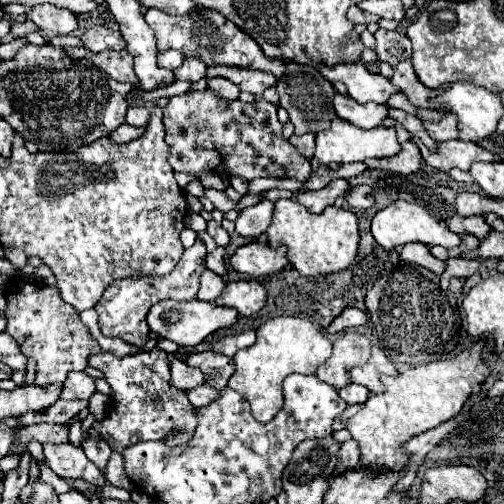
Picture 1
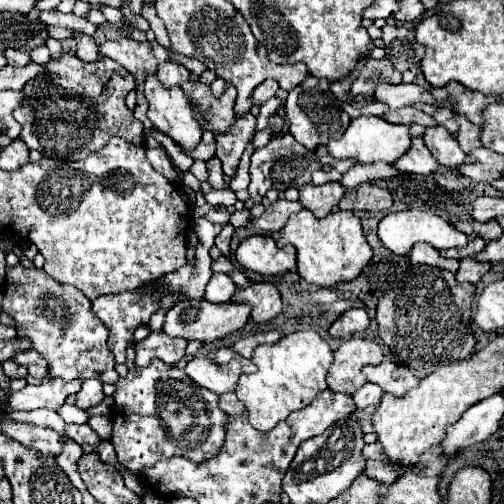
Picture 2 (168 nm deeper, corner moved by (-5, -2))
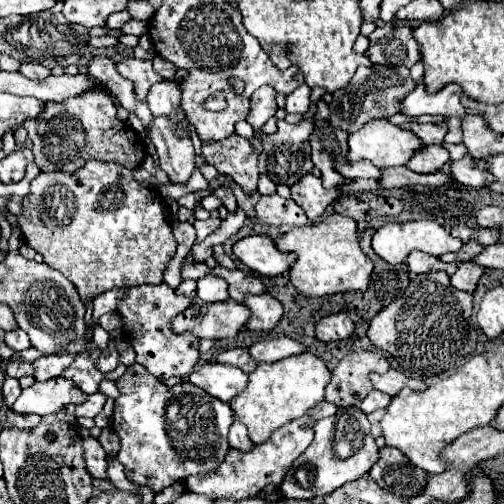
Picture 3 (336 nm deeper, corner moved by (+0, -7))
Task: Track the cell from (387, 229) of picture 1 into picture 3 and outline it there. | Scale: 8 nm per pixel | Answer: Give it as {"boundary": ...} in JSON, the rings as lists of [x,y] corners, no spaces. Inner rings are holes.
{"boundary":[[[412,220],[412,222],[388,222],[382,228],[376,230],[374,238],[372,238],[372,248],[374,252],[384,258],[390,264],[400,264],[404,262],[404,258],[412,252],[412,250],[420,250],[426,254],[434,254],[434,256],[442,256],[446,252],[458,252],[462,248],[462,240],[450,236],[450,232],[446,232],[440,224],[436,224],[434,220]]]}

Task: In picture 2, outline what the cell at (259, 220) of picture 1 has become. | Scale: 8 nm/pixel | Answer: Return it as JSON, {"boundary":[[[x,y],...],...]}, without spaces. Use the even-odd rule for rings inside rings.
{"boundary":[[[277,199],[271,203],[265,213],[259,219],[253,219],[255,227],[261,231],[281,231],[287,223],[287,219],[295,213],[299,213],[303,205],[299,201],[287,201],[287,199]]]}

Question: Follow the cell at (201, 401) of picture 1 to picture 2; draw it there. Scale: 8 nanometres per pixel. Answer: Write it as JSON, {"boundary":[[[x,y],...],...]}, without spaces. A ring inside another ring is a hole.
{"boundary":[[[233,393],[219,395],[219,405],[221,405],[221,409],[223,409],[227,415],[231,415],[231,417],[235,417],[235,415],[245,415],[243,403],[241,403]]]}

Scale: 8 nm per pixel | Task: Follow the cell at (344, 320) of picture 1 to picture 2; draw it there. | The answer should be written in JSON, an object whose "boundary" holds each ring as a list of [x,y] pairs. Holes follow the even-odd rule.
{"boundary":[[[349,309],[329,327],[329,335],[331,337],[347,337],[357,331],[365,331],[367,327],[369,327],[367,311],[365,309]]]}

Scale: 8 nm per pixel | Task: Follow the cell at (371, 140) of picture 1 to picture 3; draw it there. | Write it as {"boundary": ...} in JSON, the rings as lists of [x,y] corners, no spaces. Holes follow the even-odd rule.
{"boundary":[[[370,120],[360,130],[352,132],[348,136],[348,162],[356,160],[370,160],[378,168],[390,168],[390,166],[402,166],[410,160],[410,154],[414,154],[418,148],[422,148],[422,140],[410,130],[402,130],[400,126],[390,124],[388,120]]]}

